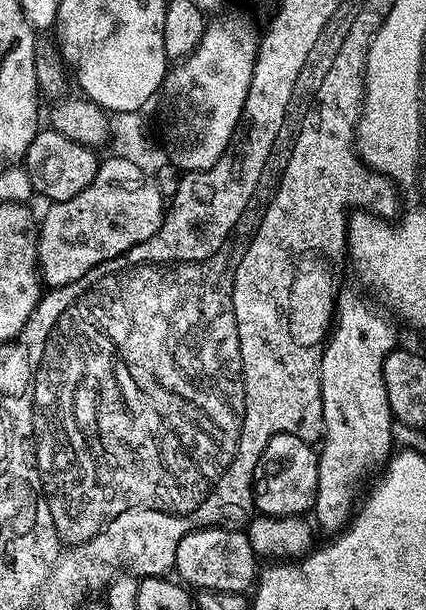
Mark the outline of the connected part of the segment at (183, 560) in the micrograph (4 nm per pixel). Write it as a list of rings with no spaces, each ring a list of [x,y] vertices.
[[[227,525],[202,527],[199,531],[190,531],[181,537],[173,571],[191,589],[247,593],[252,590],[257,579],[255,562],[257,556],[246,530],[232,529]]]

